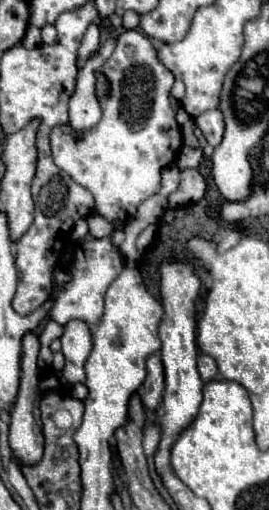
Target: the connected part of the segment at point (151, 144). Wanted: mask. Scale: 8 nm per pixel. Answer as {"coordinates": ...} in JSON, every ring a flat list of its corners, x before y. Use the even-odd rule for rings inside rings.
{"coordinates":[[135,29,121,33,117,39,117,47,103,69,103,75,109,79,109,97,101,99,103,119,91,131,75,131,69,125,61,125,51,131,55,165,63,169,75,183,89,189,97,203,95,211,103,219,115,223,129,221,137,213,137,207,161,189,161,171,171,161,175,161,175,155,183,147,175,111,169,103,169,91,175,79,171,71,159,63,155,47,149,45,149,39]]}

